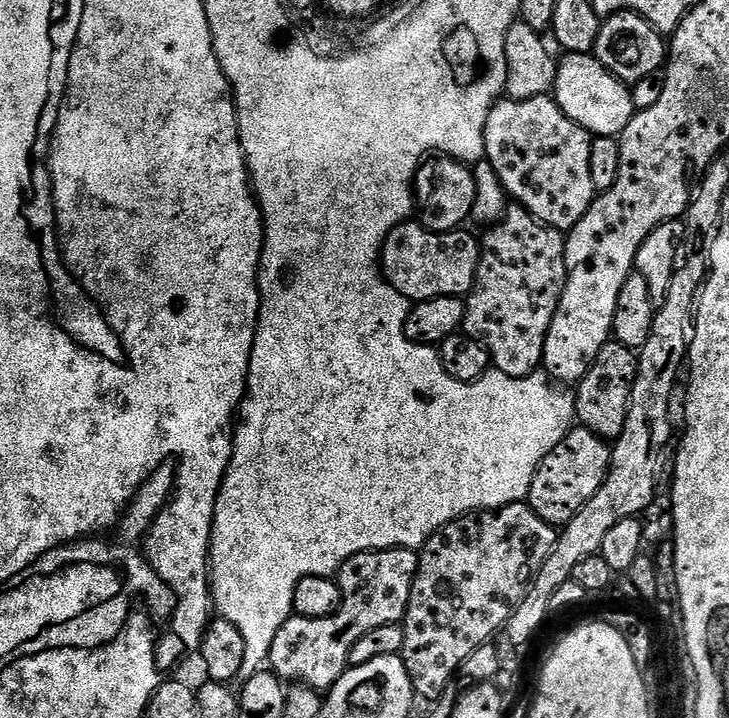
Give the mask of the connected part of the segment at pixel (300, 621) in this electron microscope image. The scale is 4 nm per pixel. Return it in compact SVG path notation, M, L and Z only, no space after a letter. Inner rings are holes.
M410 548L354 554L334 577L342 590L339 610L333 616L317 620L294 614L285 622L274 638L274 646L270 646L267 663L271 671L285 682L305 684L315 692L327 693L349 667L350 650L354 650L354 642L362 634L403 621L419 561L419 555Z

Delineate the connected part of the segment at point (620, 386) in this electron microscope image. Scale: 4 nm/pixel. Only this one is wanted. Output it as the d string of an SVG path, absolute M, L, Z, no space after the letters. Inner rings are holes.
M609 342L602 346L602 350L598 350L598 358L594 358L590 370L580 379L574 392L579 427L589 428L594 435L609 442L620 437L626 426L626 414L639 365L637 353L621 344Z

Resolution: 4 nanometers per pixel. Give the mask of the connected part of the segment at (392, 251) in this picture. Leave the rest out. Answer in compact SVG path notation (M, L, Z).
M419 222L398 225L390 230L384 249L380 251L384 279L398 294L413 302L439 296L467 297L476 281L481 241L464 231L431 232Z

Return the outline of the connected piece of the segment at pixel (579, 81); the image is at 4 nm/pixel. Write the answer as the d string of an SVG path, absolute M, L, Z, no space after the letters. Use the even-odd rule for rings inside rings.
M570 52L560 57L556 66L554 99L566 118L578 122L578 126L592 133L593 137L619 137L637 113L631 87L610 74L595 55L587 52Z

